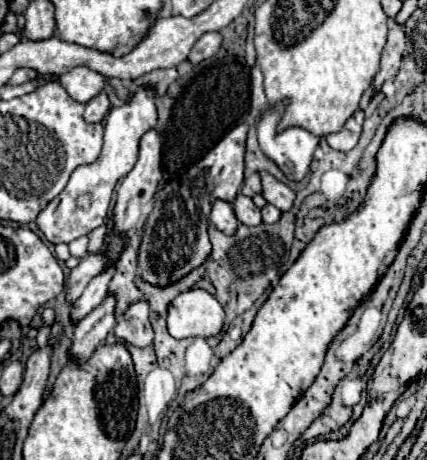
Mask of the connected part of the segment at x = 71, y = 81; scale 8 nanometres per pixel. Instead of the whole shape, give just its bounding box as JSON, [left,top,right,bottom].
[59,66,105,104]

